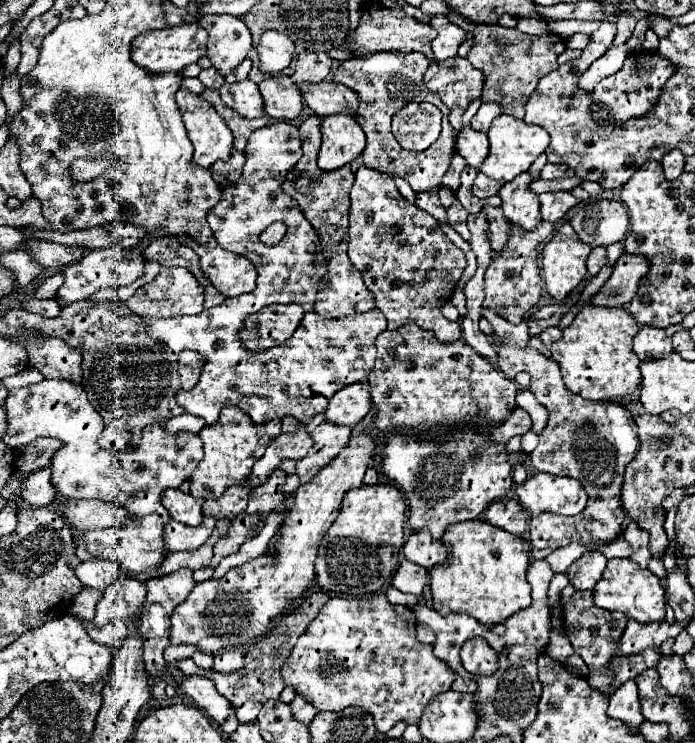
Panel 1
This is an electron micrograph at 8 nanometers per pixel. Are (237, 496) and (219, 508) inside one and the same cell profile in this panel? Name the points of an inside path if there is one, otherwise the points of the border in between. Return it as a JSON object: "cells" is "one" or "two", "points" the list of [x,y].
{"cells":"one","points":[[227,502]]}

